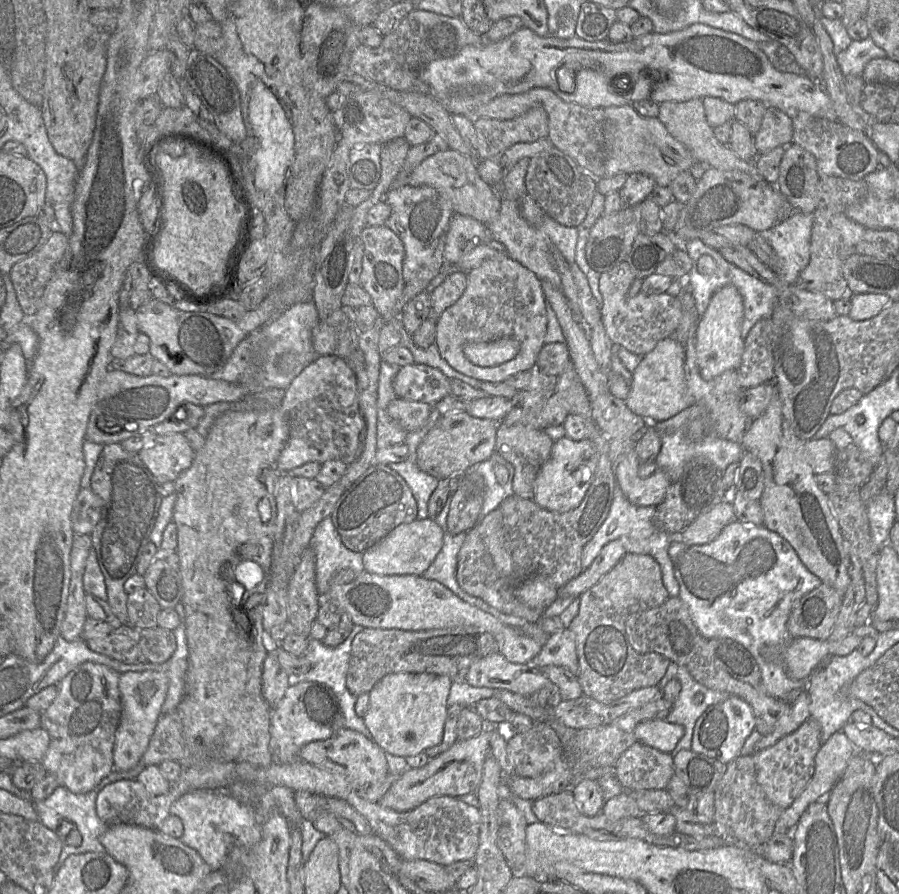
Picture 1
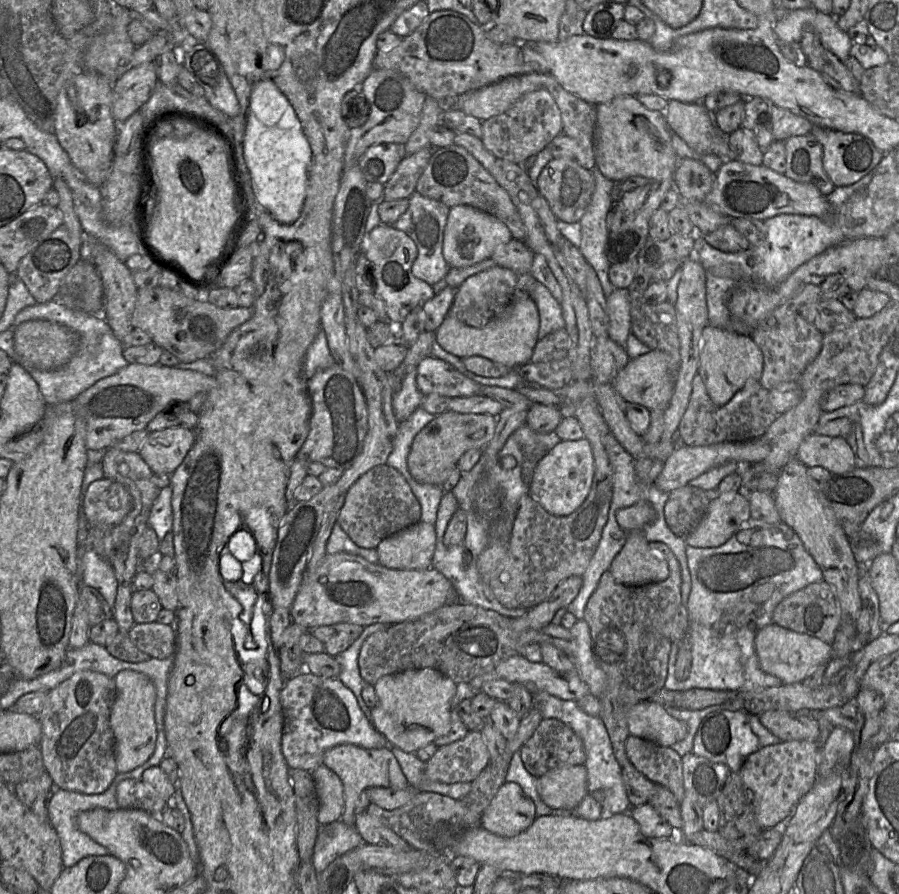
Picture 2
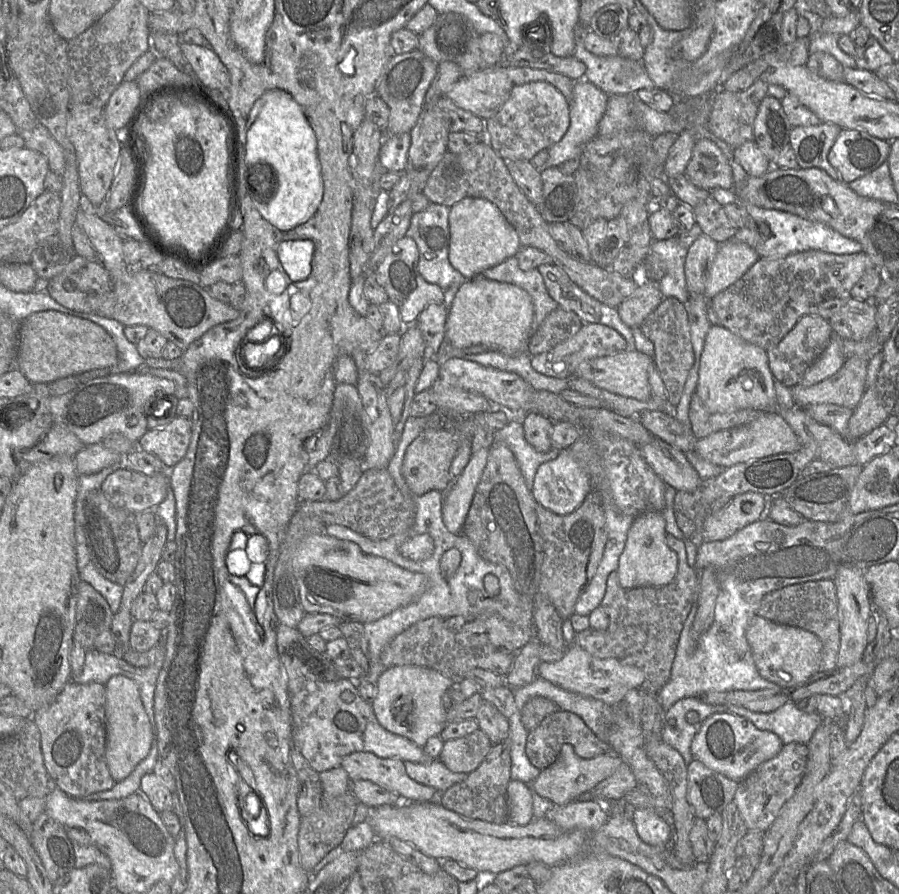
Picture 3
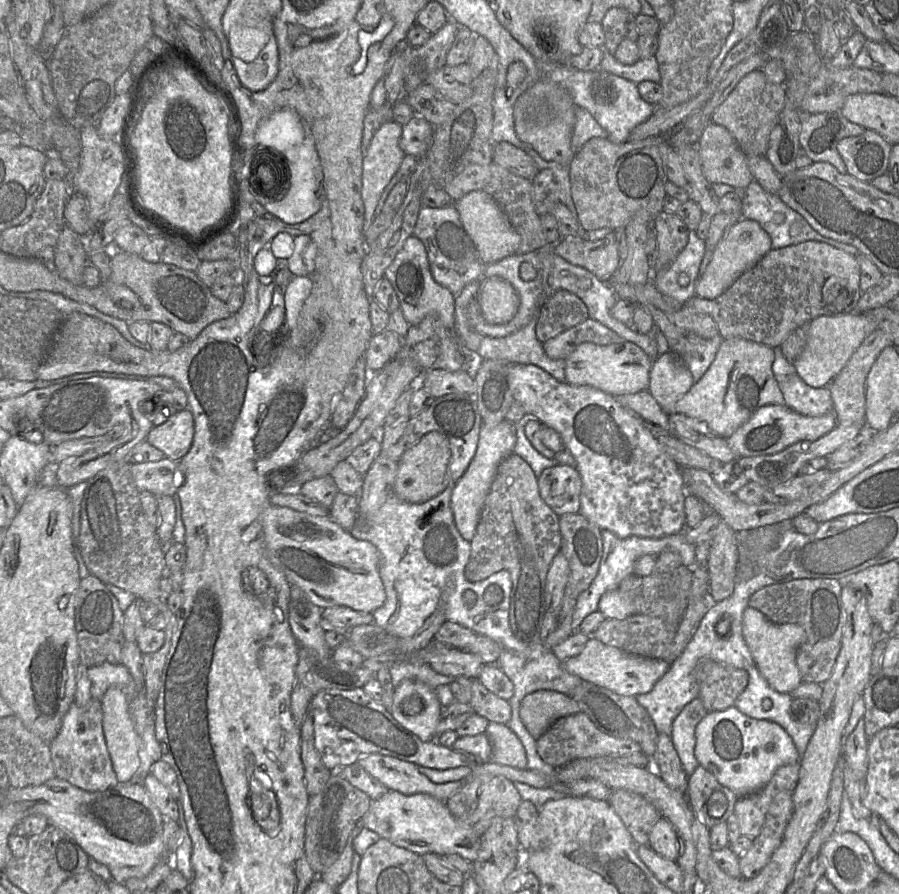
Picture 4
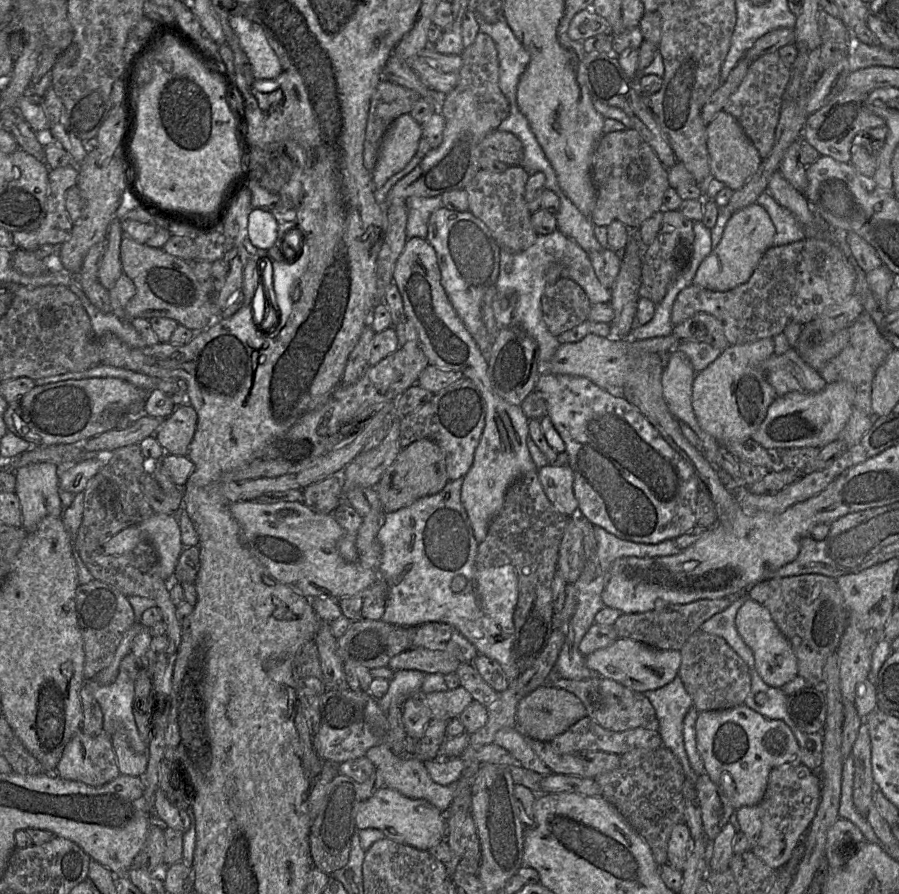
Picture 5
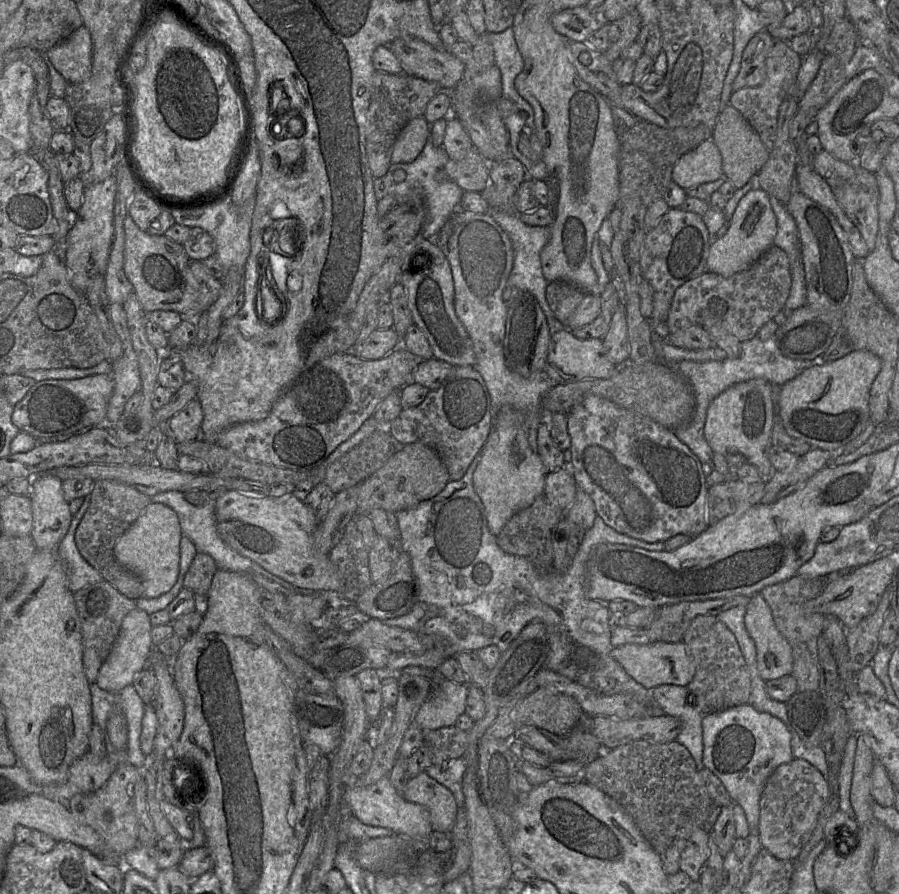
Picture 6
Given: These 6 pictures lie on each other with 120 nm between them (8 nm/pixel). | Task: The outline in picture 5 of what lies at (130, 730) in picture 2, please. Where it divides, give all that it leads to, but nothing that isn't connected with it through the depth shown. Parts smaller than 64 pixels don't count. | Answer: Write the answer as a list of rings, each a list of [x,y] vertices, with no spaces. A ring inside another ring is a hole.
[[[118,730],[110,736],[111,744],[116,755],[119,773],[141,777],[146,771],[146,753],[137,753],[129,745],[124,732]]]

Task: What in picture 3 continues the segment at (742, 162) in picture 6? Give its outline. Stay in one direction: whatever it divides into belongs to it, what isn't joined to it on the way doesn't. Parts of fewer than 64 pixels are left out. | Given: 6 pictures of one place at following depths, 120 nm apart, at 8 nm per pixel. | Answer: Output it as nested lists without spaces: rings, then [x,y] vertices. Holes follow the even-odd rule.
[[[701,137],[696,141],[684,174],[699,189],[734,188],[732,162],[718,146],[714,137]]]

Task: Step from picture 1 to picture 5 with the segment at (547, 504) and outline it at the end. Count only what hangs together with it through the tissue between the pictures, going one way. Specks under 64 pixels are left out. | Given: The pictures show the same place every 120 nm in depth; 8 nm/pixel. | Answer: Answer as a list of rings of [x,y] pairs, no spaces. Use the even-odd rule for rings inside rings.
[[[546,465],[538,469],[543,491],[549,501],[566,516],[578,513],[579,502],[574,495],[574,474],[569,465]]]

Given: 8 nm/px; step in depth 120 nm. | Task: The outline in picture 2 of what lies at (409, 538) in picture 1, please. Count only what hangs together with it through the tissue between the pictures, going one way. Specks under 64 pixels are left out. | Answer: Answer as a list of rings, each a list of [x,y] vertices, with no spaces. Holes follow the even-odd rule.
[[[419,521],[378,544],[378,563],[392,569],[427,569],[431,566],[436,542],[435,526]]]

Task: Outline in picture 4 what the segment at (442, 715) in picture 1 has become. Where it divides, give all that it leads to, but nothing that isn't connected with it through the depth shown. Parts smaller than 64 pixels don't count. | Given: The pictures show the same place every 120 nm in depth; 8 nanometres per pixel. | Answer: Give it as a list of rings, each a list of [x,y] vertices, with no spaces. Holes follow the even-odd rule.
[[[404,680],[394,688],[393,703],[390,714],[405,729],[415,734],[424,742],[436,741],[436,726],[442,707],[436,697],[435,690],[417,680]]]

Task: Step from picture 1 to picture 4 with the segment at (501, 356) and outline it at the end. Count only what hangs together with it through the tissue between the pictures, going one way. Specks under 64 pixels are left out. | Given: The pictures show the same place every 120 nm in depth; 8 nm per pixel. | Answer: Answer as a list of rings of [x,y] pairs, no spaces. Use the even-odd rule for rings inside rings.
[[[498,277],[482,280],[476,299],[483,318],[493,325],[509,322],[519,306],[519,297],[515,289],[510,283]]]

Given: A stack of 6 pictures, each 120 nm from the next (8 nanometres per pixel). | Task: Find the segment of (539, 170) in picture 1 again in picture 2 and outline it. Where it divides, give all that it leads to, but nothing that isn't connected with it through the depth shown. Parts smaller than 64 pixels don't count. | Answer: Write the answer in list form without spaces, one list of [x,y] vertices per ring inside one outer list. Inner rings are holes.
[[[554,158],[542,169],[535,185],[547,200],[556,220],[574,223],[579,222],[590,203],[595,179],[592,170],[585,169],[575,159]]]

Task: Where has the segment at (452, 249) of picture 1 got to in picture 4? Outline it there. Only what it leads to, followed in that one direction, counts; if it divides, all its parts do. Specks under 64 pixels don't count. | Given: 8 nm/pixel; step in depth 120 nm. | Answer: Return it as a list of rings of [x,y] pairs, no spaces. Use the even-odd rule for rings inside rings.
[[[472,191],[454,201],[453,205],[460,215],[464,229],[475,244],[480,260],[486,266],[516,253],[520,245],[520,235],[489,194],[483,191]]]

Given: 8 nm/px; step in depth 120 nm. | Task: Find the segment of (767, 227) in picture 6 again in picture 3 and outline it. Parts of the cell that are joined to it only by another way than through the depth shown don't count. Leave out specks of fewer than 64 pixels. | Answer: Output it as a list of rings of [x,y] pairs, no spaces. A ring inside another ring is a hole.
[[[731,239],[720,244],[705,284],[705,298],[714,298],[742,277],[759,259],[758,253],[746,243]]]

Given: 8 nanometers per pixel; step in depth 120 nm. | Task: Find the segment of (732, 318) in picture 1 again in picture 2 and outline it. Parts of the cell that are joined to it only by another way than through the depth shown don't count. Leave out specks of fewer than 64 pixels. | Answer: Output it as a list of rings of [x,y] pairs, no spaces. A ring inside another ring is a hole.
[[[707,324],[702,330],[698,374],[706,390],[718,406],[725,405],[747,380],[759,381],[763,371],[763,354],[751,336],[734,333]]]

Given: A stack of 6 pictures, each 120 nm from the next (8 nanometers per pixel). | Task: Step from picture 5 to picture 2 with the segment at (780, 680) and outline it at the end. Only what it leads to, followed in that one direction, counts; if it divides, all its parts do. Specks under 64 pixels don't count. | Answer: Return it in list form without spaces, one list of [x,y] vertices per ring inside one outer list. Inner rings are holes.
[[[771,623],[760,629],[754,640],[755,652],[760,668],[780,679],[783,685],[802,683],[818,666],[832,658],[832,645],[820,639],[785,629]]]

